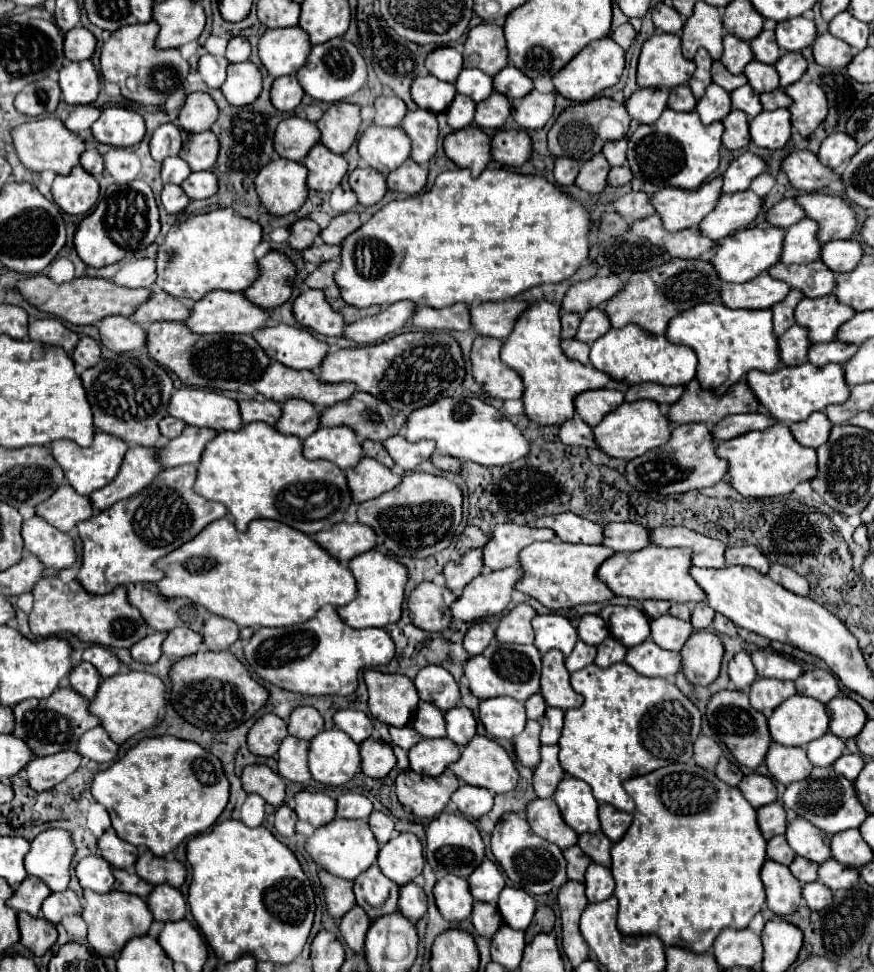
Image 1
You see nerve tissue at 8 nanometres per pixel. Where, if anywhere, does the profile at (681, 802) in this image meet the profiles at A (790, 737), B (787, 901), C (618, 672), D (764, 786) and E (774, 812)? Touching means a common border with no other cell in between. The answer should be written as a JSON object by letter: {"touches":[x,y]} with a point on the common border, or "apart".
{"A":"apart","B":{"touches":[763,883]},"C":{"touches":[643,774]},"D":{"touches":[745,797]},"E":{"touches":[759,826]}}

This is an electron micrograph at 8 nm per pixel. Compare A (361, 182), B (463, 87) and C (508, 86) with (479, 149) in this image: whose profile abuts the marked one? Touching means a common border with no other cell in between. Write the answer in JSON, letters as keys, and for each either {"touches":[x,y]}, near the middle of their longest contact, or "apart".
{"A":"apart","B":"apart","C":"apart"}

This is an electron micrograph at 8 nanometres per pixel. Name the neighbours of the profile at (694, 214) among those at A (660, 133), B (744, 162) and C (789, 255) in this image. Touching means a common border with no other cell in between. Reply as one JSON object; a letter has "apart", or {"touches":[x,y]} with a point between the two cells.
{"A":{"touches":[685,189]},"B":{"touches":[722,184]},"C":"apart"}

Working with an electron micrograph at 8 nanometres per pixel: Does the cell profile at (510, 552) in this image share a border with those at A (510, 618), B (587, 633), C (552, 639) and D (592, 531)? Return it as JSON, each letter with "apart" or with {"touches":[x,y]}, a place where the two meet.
{"A":"apart","B":"apart","C":"apart","D":{"touches":[543,527]}}

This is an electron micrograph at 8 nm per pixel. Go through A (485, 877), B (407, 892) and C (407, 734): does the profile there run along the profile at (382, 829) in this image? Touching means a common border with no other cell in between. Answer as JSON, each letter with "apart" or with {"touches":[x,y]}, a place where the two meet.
{"A":"apart","B":"apart","C":"apart"}

